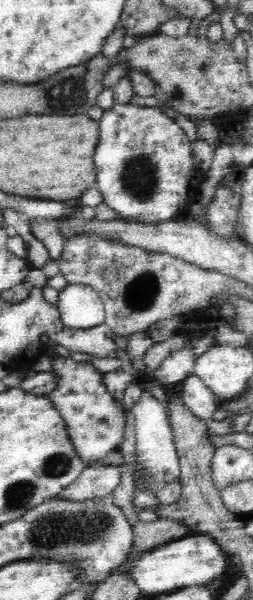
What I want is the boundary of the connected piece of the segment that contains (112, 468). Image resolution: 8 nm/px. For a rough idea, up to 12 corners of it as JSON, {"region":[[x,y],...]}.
{"region":[[121,464],[89,465],[58,498],[107,498]]}

